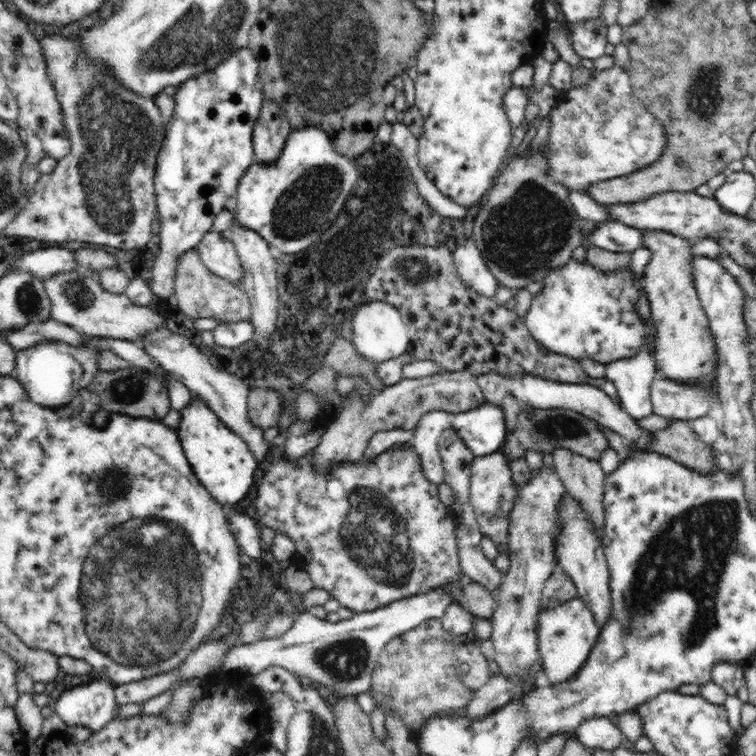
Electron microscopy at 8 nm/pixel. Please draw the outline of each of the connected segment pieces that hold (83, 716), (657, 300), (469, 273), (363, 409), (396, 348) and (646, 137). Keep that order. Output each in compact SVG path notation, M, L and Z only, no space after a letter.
M106 680L76 682L60 693L54 710L67 725L80 724L94 734L115 718L115 687Z
M643 231L642 240L644 248L651 252L641 282L656 327L653 359L659 376L681 384L715 384L715 344L692 281L692 242L666 231Z
M471 238L461 240L461 245L452 248L453 261L459 277L472 291L484 296L494 297L500 286L490 269L487 267L480 249Z
M446 371L431 376L402 378L393 386L372 392L370 402L365 402L361 392L353 390L348 398L341 398L342 412L338 420L328 423L326 432L316 448L313 464L315 469L326 469L344 464L344 462L360 462L370 442L370 438L380 431L393 429L414 429L425 413L445 411L451 414L469 412L486 403L482 390L477 384L477 375L468 371Z
M370 301L357 308L351 320L351 341L355 349L373 363L383 363L409 352L411 338L397 308L384 301Z
M616 64L605 70L597 71L593 69L586 85L572 87L570 90L561 92L556 105L550 110L548 117L550 117L549 138L548 144L546 145L546 147L548 147L548 154L546 154L546 157L548 157L548 162L546 162L548 163L548 173L550 173L550 177L552 177L555 182L562 184L568 190L573 189L577 192L587 194L587 189L591 187L592 184L600 184L602 182L601 180L627 176L644 167L650 166L650 164L655 163L656 160L662 156L662 152L664 152L664 148L666 148L666 131L664 131L662 123L647 110L641 100L633 93L629 73Z

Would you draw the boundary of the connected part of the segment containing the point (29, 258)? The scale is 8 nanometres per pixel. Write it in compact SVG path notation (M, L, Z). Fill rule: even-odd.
M46 248L46 250L36 250L36 252L23 252L16 255L13 262L10 260L10 264L11 269L24 269L24 271L36 275L40 280L59 272L79 269L74 252L62 250L62 248Z

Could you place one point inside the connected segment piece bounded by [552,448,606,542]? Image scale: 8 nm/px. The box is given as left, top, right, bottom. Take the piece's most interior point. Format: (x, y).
(584, 479)

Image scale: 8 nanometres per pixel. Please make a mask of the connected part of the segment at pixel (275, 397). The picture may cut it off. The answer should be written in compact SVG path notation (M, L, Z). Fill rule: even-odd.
M256 388L249 390L248 419L250 423L266 431L278 425L284 410L284 400L274 390Z

